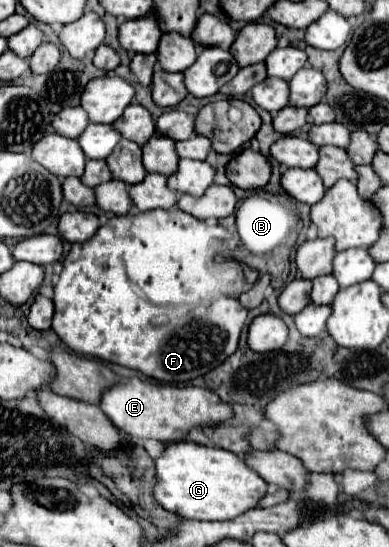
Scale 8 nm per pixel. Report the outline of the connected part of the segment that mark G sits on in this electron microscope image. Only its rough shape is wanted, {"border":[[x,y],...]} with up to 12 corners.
{"border":[[192,441],[156,459],[154,495],[228,521],[268,493],[244,459]]}

